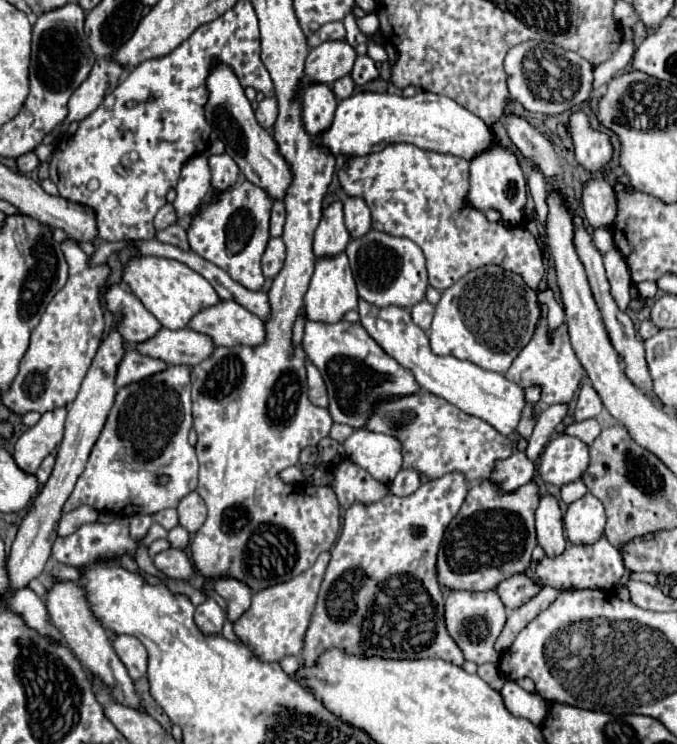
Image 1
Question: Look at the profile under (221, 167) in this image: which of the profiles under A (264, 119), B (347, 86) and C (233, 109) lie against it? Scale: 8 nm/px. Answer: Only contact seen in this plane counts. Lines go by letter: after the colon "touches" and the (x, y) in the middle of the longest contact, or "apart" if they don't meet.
A: apart
B: apart
C: touches (234, 162)

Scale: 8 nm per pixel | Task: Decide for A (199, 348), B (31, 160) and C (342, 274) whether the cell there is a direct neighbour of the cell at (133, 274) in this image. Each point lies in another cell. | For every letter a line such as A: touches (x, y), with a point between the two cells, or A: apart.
A: touches (174, 329)
B: apart
C: apart

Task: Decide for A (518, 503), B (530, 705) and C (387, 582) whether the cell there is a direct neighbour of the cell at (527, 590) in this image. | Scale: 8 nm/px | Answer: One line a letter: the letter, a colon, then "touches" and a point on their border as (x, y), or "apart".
A: touches (507, 578)
B: apart
C: apart

